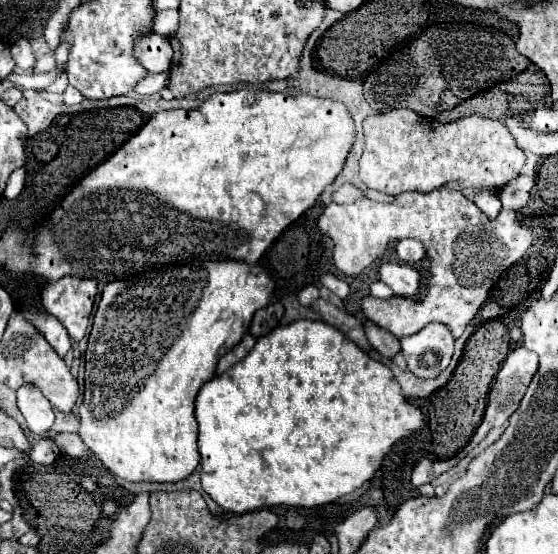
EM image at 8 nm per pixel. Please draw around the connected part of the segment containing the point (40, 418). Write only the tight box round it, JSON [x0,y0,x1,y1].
[16,384,54,436]

